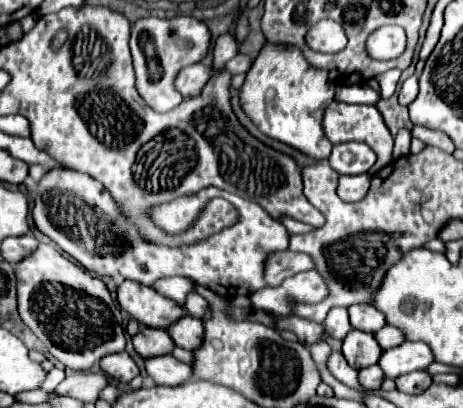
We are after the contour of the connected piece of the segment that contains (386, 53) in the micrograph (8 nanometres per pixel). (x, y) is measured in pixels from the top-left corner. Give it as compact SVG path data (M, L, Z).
M382 26L368 38L368 52L372 58L388 60L398 56L406 46L406 34L400 26Z

